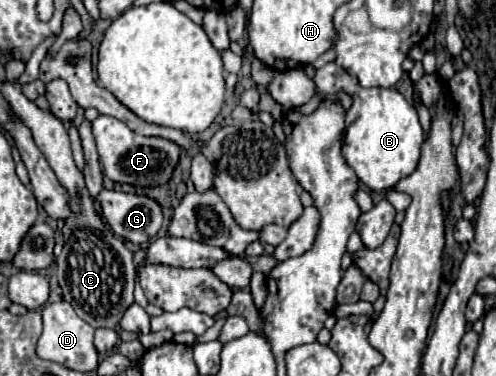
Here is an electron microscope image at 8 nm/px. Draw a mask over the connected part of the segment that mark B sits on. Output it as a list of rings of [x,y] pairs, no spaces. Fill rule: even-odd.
[[[327,63],[315,71],[315,85],[323,95],[333,95],[337,91],[347,91],[353,95],[355,103],[347,111],[343,157],[361,179],[361,183],[365,183],[365,187],[371,191],[393,189],[399,179],[411,175],[417,169],[425,135],[421,133],[421,123],[417,119],[415,107],[407,103],[399,91],[383,87],[363,89],[357,85],[355,77],[343,71],[337,63]]]

